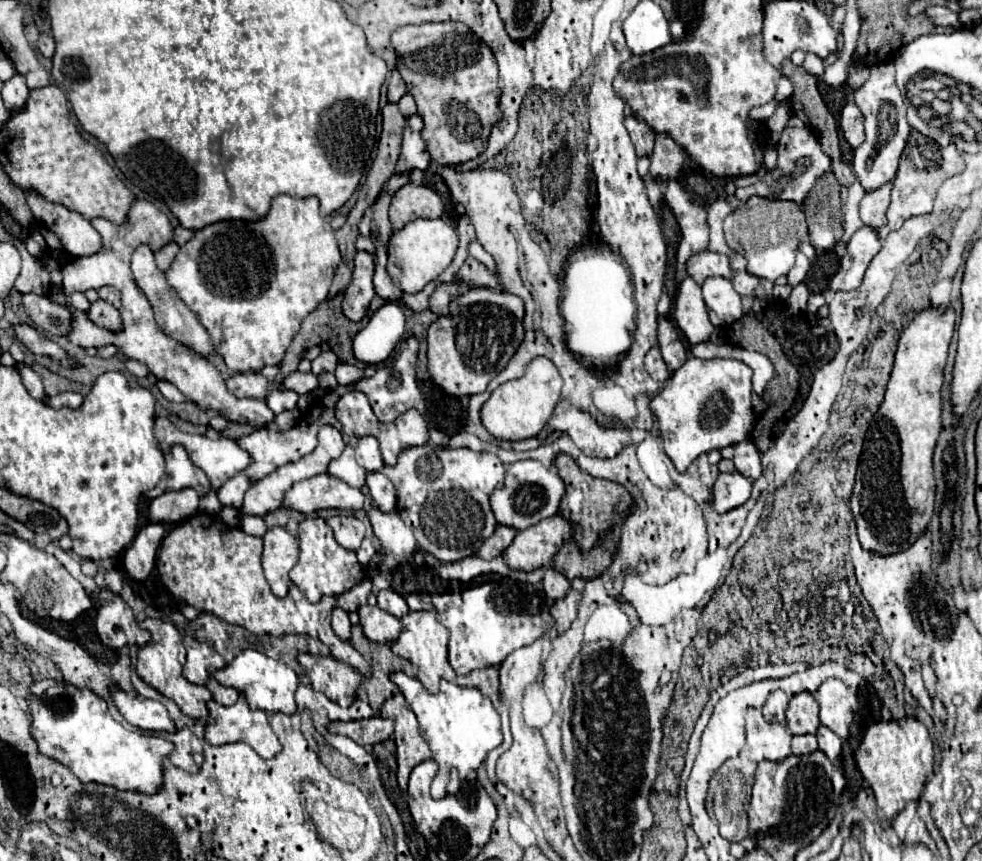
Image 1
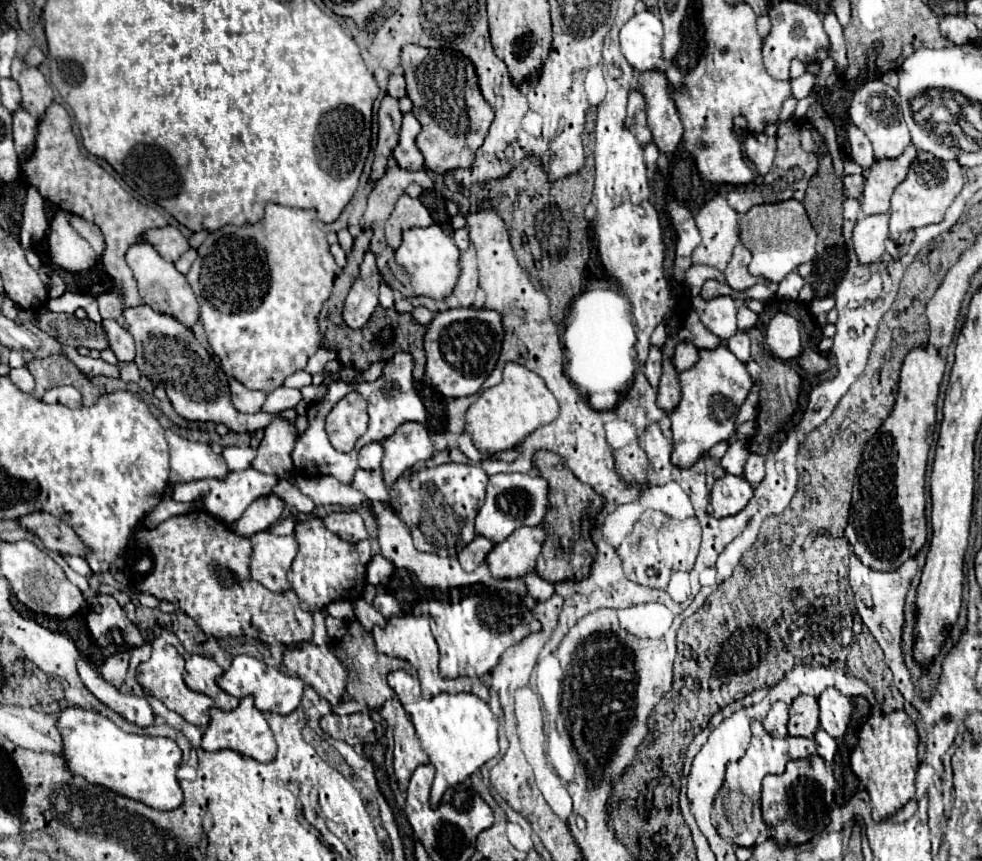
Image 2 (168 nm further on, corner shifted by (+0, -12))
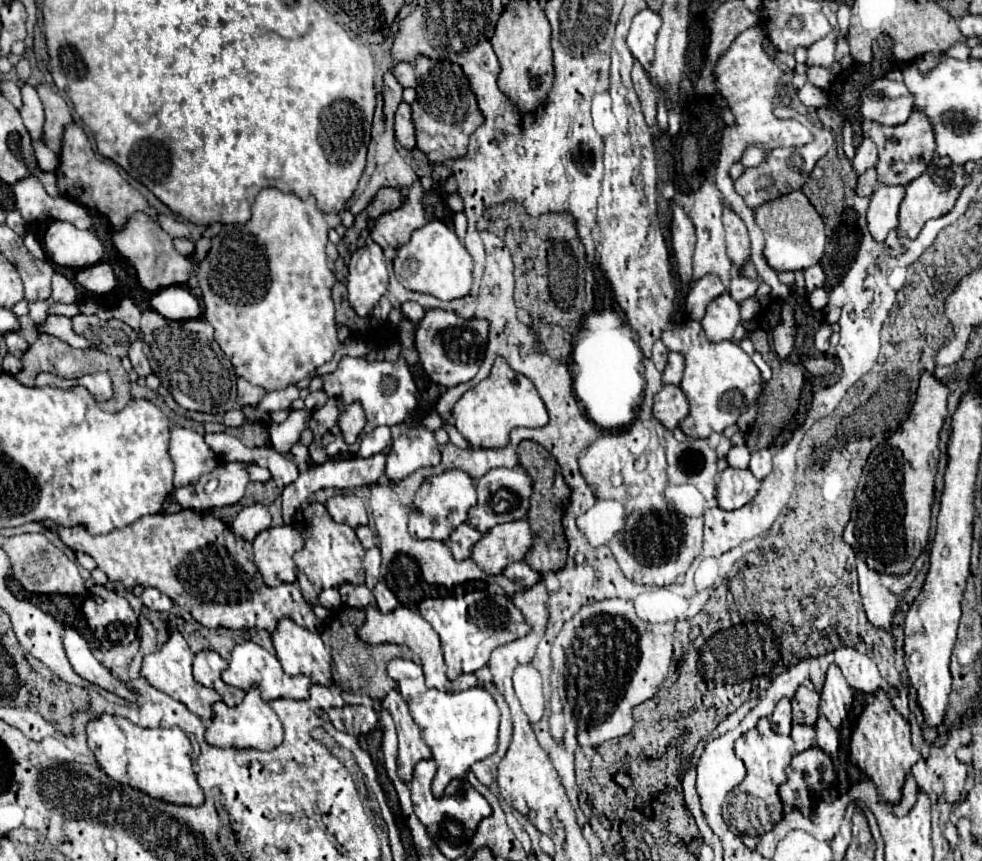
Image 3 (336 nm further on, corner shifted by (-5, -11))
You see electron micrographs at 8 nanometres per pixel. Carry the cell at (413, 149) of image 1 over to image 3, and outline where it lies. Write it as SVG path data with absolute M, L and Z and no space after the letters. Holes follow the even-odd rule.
M400 102L398 110L396 110L396 122L394 122L394 130L396 130L396 138L404 148L414 148L416 140L414 140L414 124L410 122L410 104Z

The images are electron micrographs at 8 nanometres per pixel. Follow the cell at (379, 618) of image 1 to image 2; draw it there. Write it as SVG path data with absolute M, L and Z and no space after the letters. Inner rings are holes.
M363 599L355 601L353 609L355 609L355 615L357 615L357 621L363 625L363 629L365 629L367 633L371 633L375 625L379 625L379 627L385 627L385 625L387 625L387 619L385 619L373 605L365 603Z

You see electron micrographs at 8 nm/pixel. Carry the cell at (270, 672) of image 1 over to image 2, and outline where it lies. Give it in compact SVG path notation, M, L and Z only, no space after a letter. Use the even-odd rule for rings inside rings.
M237 655L233 659L231 667L217 679L217 685L225 693L229 693L229 695L233 695L237 699L253 695L255 707L261 713L279 713L279 715L289 715L299 707L301 697L303 697L303 687L305 687L301 679L289 677L283 671L279 671L275 667L269 667L263 661L259 661L255 657L249 657L249 655Z

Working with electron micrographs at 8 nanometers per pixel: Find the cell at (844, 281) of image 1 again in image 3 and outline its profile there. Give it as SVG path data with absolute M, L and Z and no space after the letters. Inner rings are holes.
M878 184L868 208L868 228L882 242L886 234L898 226L898 206L906 194L906 186Z

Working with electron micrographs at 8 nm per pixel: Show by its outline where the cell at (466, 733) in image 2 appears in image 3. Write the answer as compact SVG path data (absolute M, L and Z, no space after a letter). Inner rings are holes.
M390 660L388 674L396 680L398 690L406 702L410 702L410 714L414 714L414 722L418 722L422 738L432 750L432 758L438 766L432 780L432 794L440 798L450 780L462 778L474 762L496 752L500 710L494 698L480 686L468 688L464 692L440 692L436 688L428 688L424 684L422 666L412 660Z

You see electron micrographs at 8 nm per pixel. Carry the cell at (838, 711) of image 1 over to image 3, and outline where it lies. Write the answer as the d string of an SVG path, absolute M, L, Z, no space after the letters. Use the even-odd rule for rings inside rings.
M836 664L828 666L826 682L820 694L820 714L828 718L832 726L840 726L840 722L846 718L850 706L852 706L852 690L842 676L840 668Z

